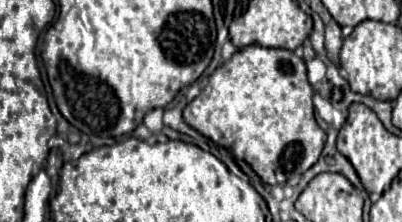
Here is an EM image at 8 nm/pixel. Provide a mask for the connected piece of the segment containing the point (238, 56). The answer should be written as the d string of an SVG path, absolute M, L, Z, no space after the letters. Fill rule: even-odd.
M250 45L238 49L230 61L220 65L208 79L208 85L202 93L184 107L184 121L202 133L204 137L212 139L216 145L222 143L234 157L244 159L258 177L268 185L286 183L294 175L302 175L310 169L326 143L326 133L320 129L314 117L312 107L314 89L306 77L306 65L300 57L296 57L288 49L268 49L260 45Z

